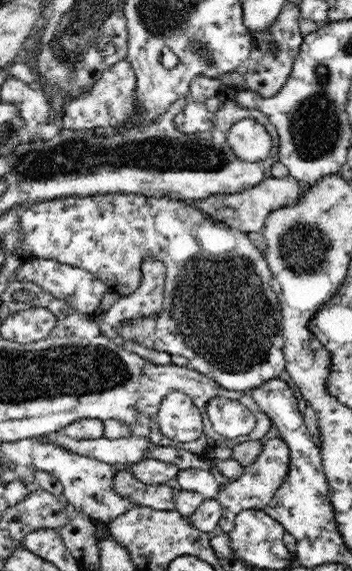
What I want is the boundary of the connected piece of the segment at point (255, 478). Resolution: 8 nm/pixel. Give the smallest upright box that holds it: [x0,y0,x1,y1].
[216,437,289,533]

